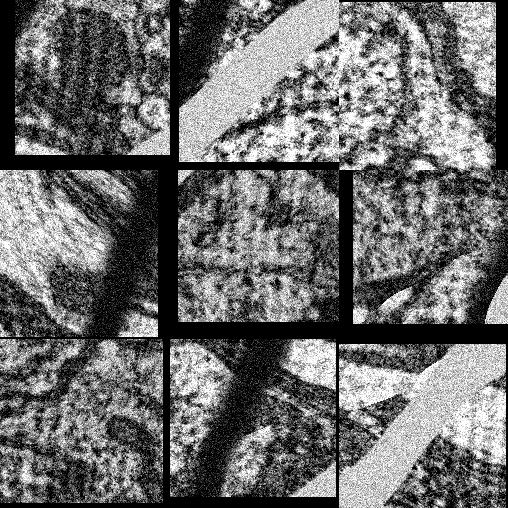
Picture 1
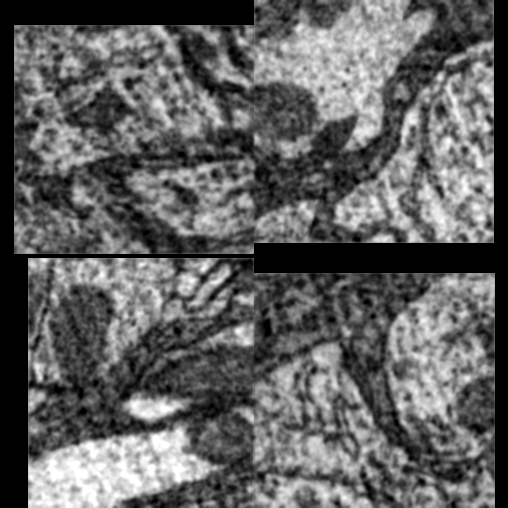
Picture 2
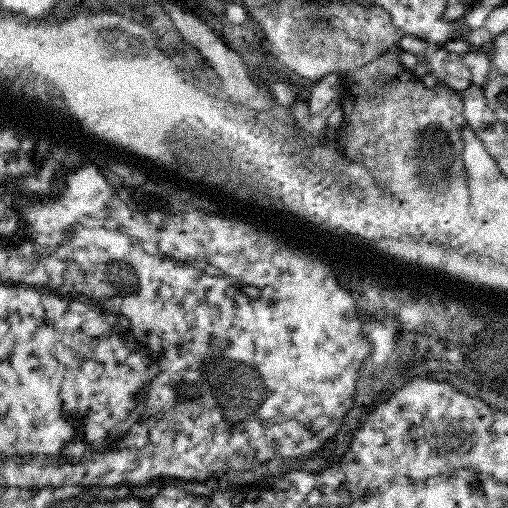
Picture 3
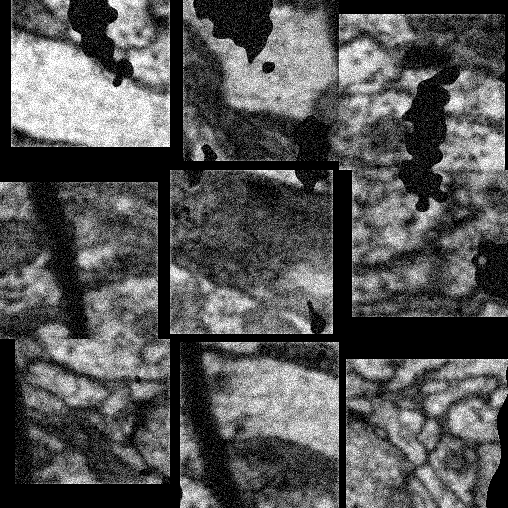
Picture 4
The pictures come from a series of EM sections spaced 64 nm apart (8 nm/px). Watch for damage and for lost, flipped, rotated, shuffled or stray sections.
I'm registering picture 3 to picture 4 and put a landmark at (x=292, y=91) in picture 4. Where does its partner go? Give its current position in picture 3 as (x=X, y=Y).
(x=139, y=127)

